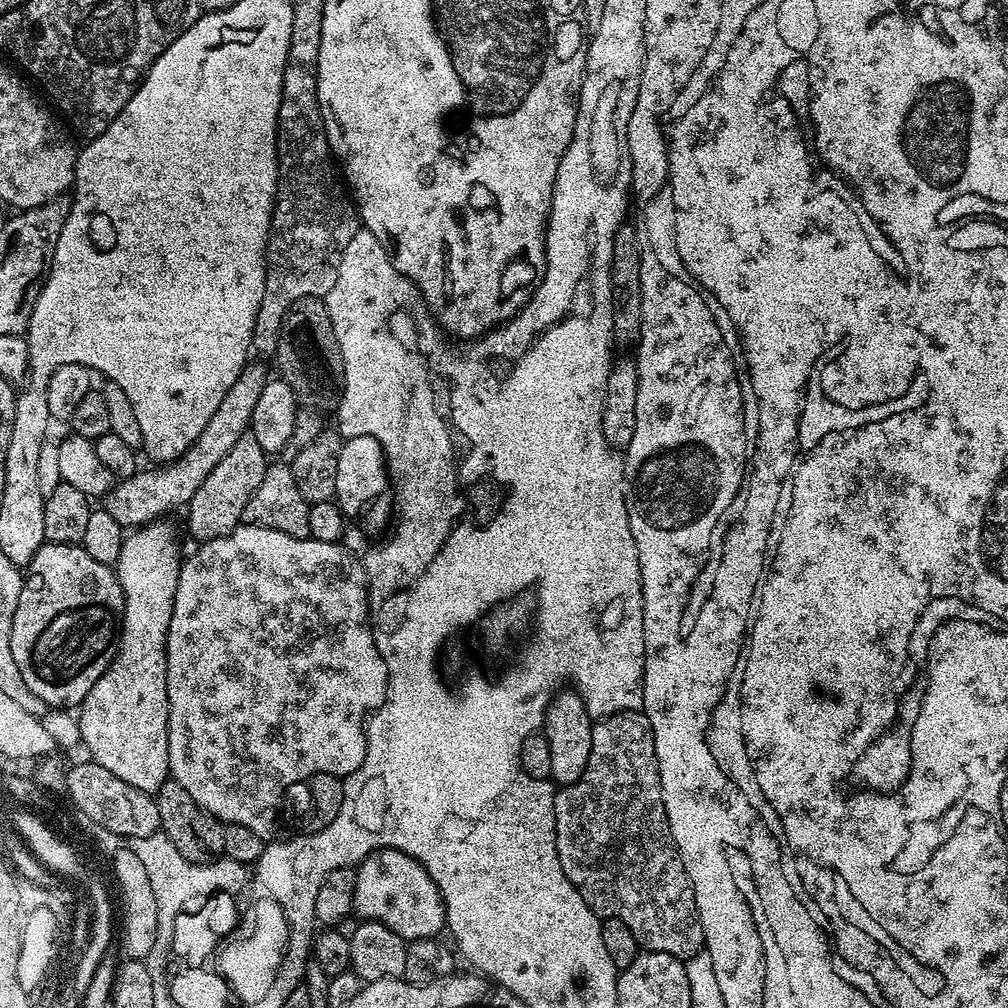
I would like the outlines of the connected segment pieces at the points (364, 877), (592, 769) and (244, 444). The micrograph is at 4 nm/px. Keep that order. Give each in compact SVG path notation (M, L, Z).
M396 848L373 850L355 869L356 885L352 907L361 921L376 920L385 924L405 942L436 938L446 928L444 896L426 871L412 856Z
M643 711L638 712L614 712L612 716L597 719L592 725L592 745L590 746L590 762L586 762L586 770L578 782L563 785L557 791L554 798L554 822L556 823L556 849L558 850L558 862L562 862L562 870L566 878L570 878L572 885L582 894L582 898L594 910L597 916L607 918L613 916L626 926L634 934L637 945L649 952L661 952L671 956L687 958L704 948L704 935L702 934L702 922L698 918L698 910L692 893L692 883L688 880L686 870L682 866L680 851L676 849L676 843L672 840L670 826L666 818L666 806L662 802L662 786L660 785L660 771L656 761L654 750L654 734Z
M249 430L234 442L233 448L226 453L226 458L210 470L206 482L198 486L198 494L186 505L188 512L188 528L196 542L222 538L235 528L241 527L246 502L250 502L250 494L258 490L258 482L262 482L262 474L266 474L270 463L269 453L262 450L258 438Z

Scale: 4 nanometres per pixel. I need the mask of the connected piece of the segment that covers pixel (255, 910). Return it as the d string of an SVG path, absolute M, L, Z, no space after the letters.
M251 907L249 916L243 916L230 933L230 938L219 945L215 953L215 967L228 983L233 997L248 1006L255 1006L270 994L274 978L280 974L280 964L288 948L288 919L280 907Z

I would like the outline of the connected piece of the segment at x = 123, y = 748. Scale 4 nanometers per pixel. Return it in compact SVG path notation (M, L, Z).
M166 522L145 524L125 535L122 554L114 565L116 577L124 591L124 615L120 621L120 635L116 656L108 669L90 686L84 703L79 705L80 736L88 747L91 763L106 766L114 778L122 778L139 792L155 794L170 779L168 770L168 691L166 690L166 646L170 630L170 614L174 610L174 594L182 555L176 545L176 536Z

